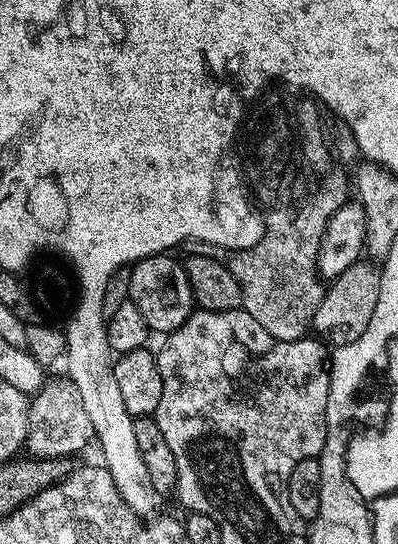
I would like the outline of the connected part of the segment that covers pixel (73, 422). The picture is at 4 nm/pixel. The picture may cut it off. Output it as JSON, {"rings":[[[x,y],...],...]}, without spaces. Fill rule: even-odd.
{"rings":[[[66,378],[50,384],[51,381],[30,397],[29,434],[25,448],[36,460],[75,456],[87,443],[92,443],[95,434],[93,422],[89,420],[85,406],[81,404],[81,394],[77,392],[77,386],[73,386]]]}

